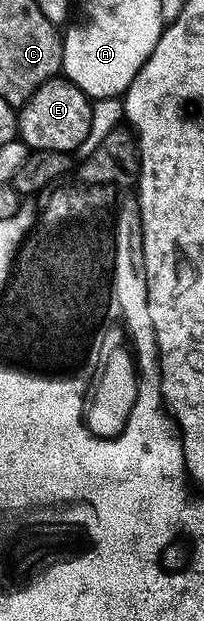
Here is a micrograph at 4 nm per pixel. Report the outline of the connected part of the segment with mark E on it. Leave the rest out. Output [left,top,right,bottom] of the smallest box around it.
[17,77,93,153]

